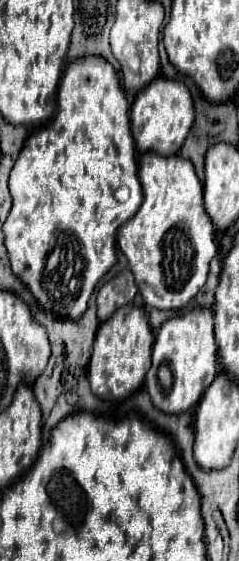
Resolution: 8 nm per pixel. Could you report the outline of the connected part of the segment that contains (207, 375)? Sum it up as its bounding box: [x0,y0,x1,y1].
[146,309,218,415]

